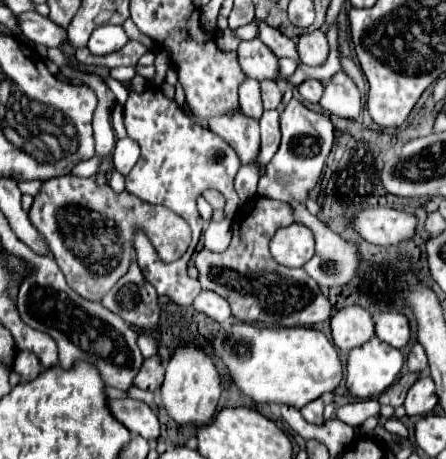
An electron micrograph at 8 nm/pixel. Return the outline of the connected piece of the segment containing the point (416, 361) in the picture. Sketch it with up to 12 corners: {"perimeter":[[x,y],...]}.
{"perimeter":[[414,344],[408,370],[422,374],[428,368],[426,352]]}

